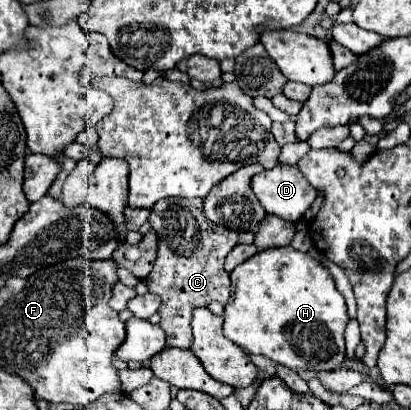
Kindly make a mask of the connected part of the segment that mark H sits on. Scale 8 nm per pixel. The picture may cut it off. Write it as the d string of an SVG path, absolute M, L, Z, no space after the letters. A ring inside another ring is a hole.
M290 246L268 248L246 260L230 274L232 294L224 310L224 336L248 354L260 354L296 372L322 372L340 368L344 362L344 326L348 322L346 302L336 290L330 272L312 256Z

